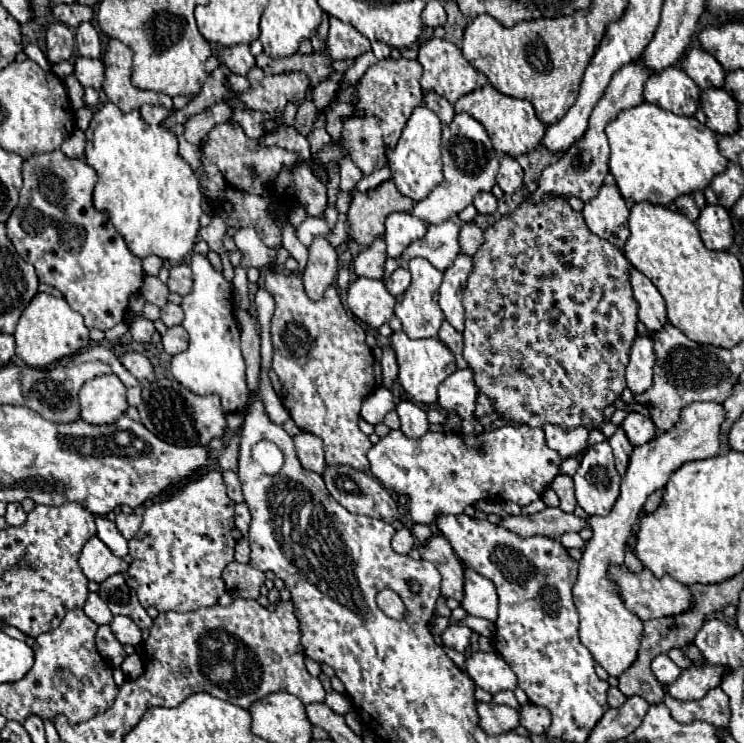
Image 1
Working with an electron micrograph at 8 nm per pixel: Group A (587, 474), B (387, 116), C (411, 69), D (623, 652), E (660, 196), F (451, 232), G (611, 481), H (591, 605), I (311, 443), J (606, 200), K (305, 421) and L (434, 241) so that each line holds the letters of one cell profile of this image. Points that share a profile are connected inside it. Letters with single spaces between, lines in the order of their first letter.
A G
B C
D H
E
F L
I
J
K

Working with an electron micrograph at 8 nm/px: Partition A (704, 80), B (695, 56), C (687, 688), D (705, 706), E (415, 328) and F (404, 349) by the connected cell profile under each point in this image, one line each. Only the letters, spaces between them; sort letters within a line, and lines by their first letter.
A B
C
D
E
F

